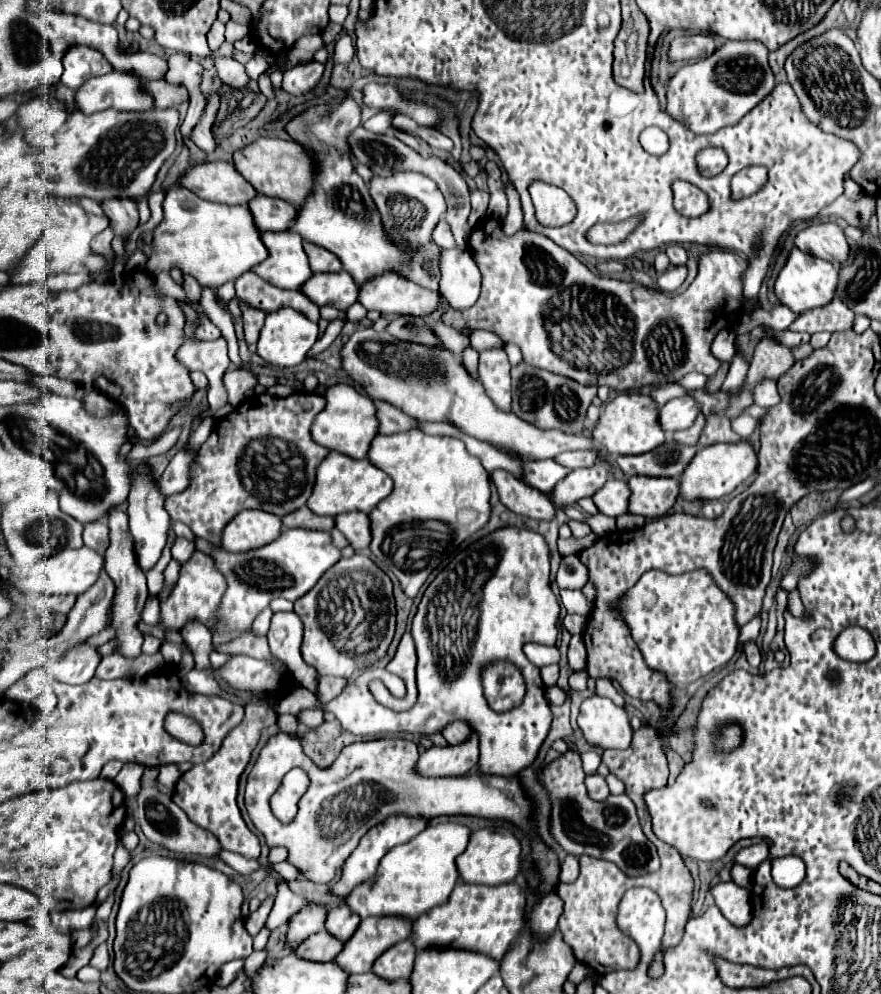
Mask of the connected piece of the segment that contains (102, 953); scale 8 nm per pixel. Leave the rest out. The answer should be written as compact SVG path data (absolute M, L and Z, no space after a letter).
M99 944L99 946L95 948L93 958L91 958L89 964L91 964L93 968L97 968L101 974L105 974L109 962L111 962L111 958L109 958L109 950L107 950L107 946L105 946L105 944Z

